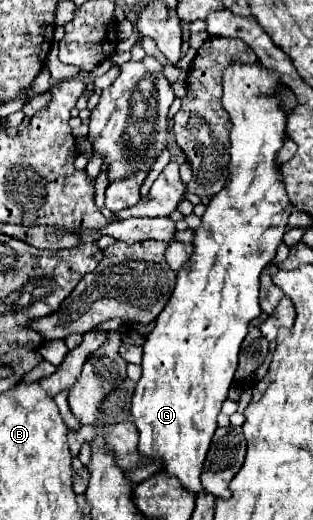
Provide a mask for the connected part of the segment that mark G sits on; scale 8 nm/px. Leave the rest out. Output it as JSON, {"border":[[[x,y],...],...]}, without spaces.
{"border":[[[231,64],[225,74],[223,74],[223,108],[229,112],[229,120],[233,124],[231,128],[231,162],[229,162],[229,176],[227,176],[227,184],[225,188],[215,194],[203,214],[203,222],[201,226],[197,228],[197,234],[193,238],[193,246],[195,246],[195,252],[193,256],[189,258],[189,262],[185,264],[183,270],[177,272],[177,284],[173,288],[173,294],[169,298],[169,302],[165,304],[163,312],[157,316],[157,326],[151,334],[147,334],[147,340],[145,340],[145,346],[143,346],[143,362],[141,362],[141,368],[143,368],[143,376],[141,380],[137,382],[135,386],[135,392],[133,392],[133,400],[131,400],[131,420],[135,422],[137,430],[139,430],[139,456],[141,458],[147,458],[147,460],[153,460],[153,462],[161,462],[163,468],[161,472],[163,474],[169,474],[169,476],[175,476],[181,486],[199,496],[203,492],[201,488],[201,468],[203,468],[203,462],[205,462],[205,456],[207,456],[207,450],[209,450],[209,444],[211,444],[211,438],[213,438],[213,432],[217,428],[217,414],[221,412],[221,404],[227,400],[227,392],[231,388],[231,382],[233,382],[233,376],[235,376],[235,370],[237,370],[237,356],[239,356],[239,348],[241,348],[241,342],[243,338],[247,336],[247,326],[253,318],[257,318],[261,314],[261,308],[259,308],[259,276],[261,276],[261,270],[275,258],[275,252],[277,252],[277,246],[285,234],[285,228],[287,228],[287,218],[289,214],[293,212],[293,204],[285,192],[285,186],[283,186],[283,180],[281,180],[281,172],[279,168],[275,168],[275,154],[277,150],[283,146],[283,138],[285,138],[285,114],[279,110],[279,100],[275,98],[275,90],[277,86],[281,84],[281,79],[277,72],[267,70],[263,66],[245,66],[245,64]]]}

